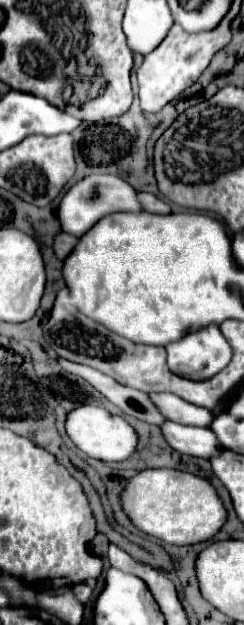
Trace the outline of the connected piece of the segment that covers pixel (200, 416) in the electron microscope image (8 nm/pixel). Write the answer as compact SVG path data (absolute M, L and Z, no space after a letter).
M149 393L149 399L159 409L159 413L175 423L181 425L197 425L197 427L209 427L213 421L213 415L209 409L189 405L187 401L179 399L173 393Z

